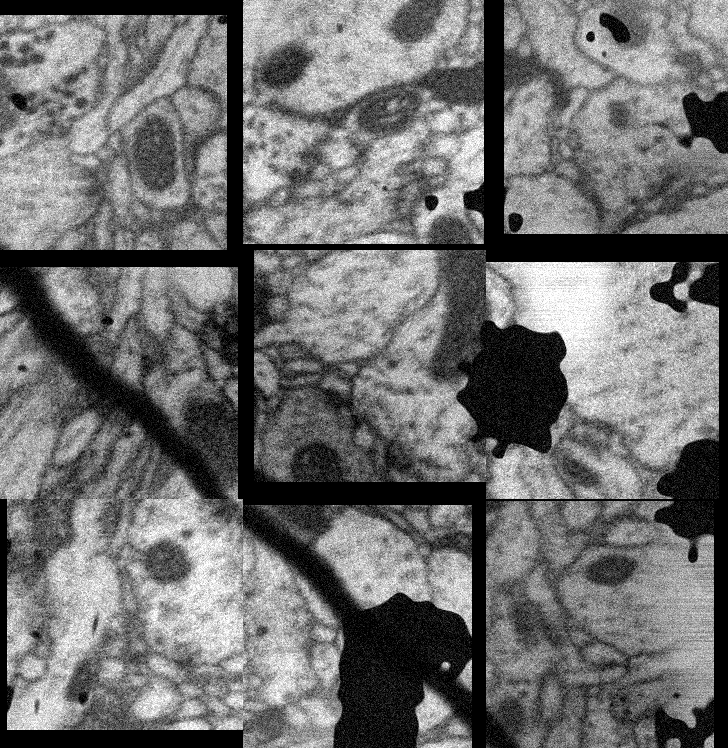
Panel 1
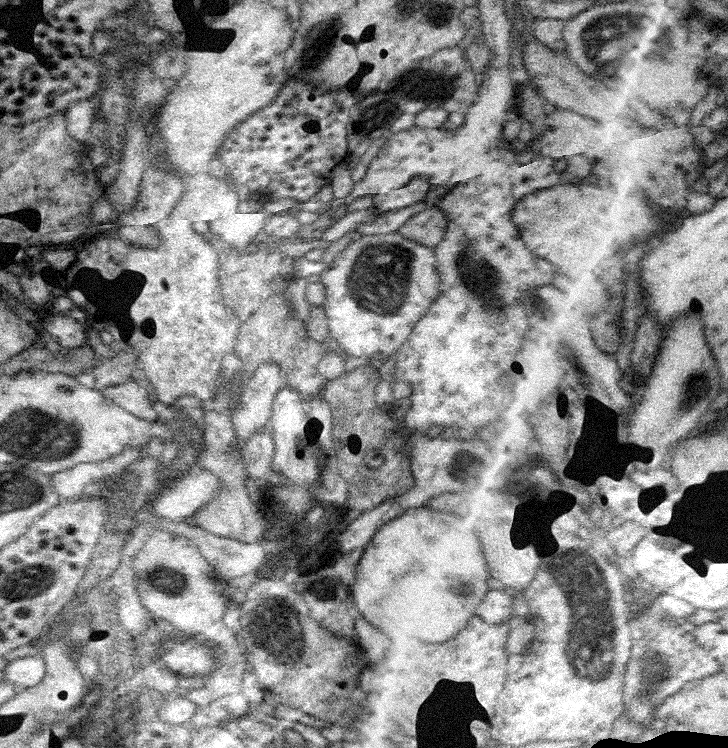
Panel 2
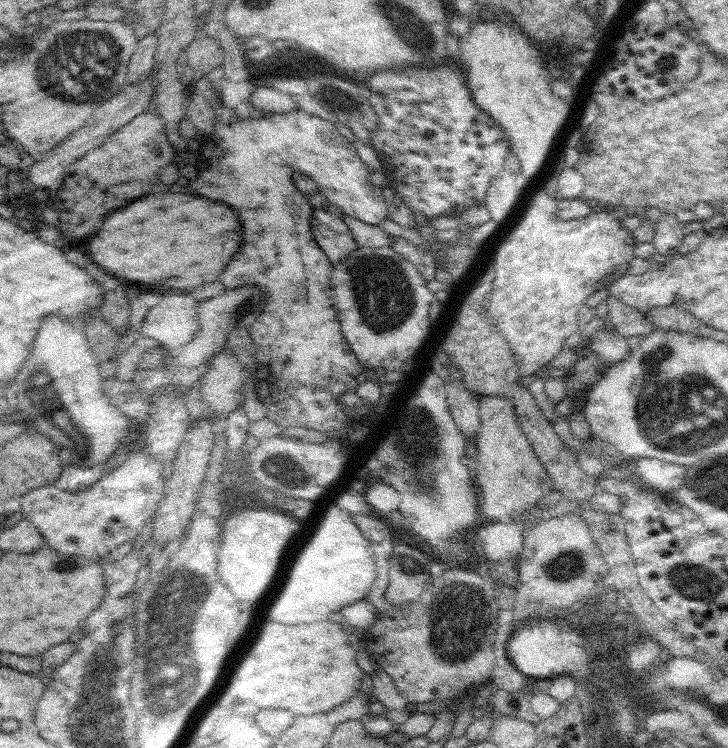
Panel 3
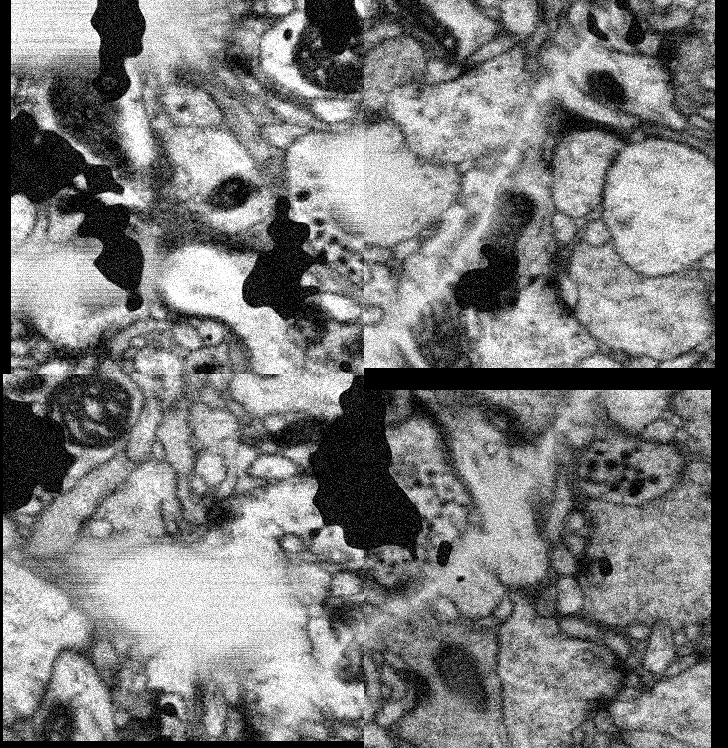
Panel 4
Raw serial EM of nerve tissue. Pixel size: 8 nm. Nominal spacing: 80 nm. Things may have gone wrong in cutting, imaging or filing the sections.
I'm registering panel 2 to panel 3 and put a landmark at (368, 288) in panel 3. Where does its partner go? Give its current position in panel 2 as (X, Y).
(398, 271)

